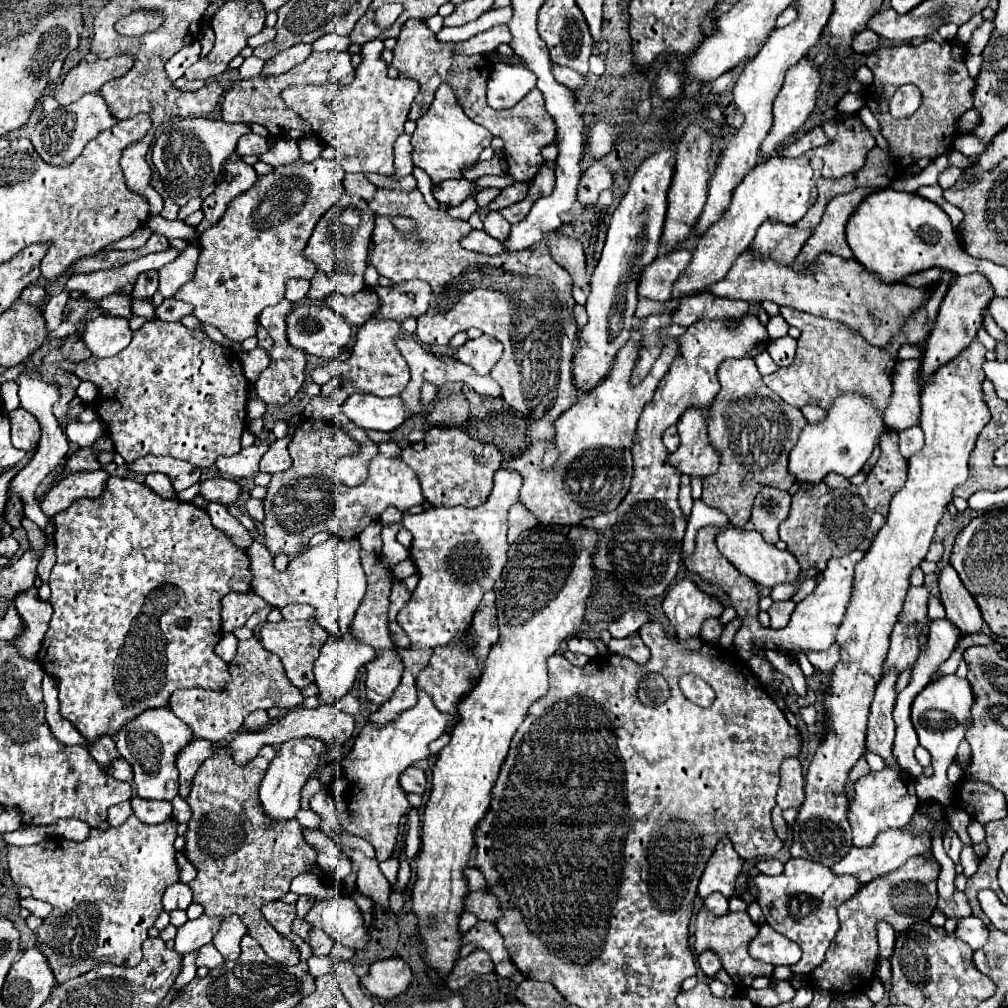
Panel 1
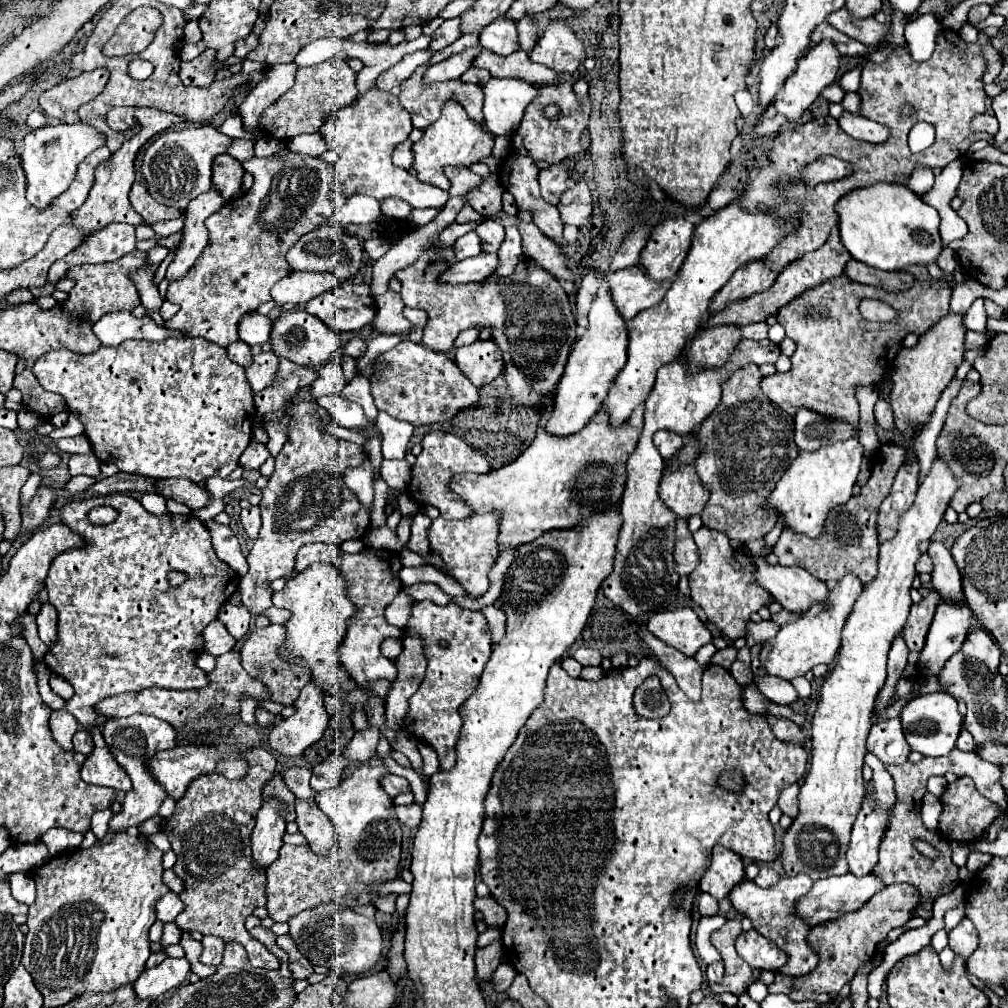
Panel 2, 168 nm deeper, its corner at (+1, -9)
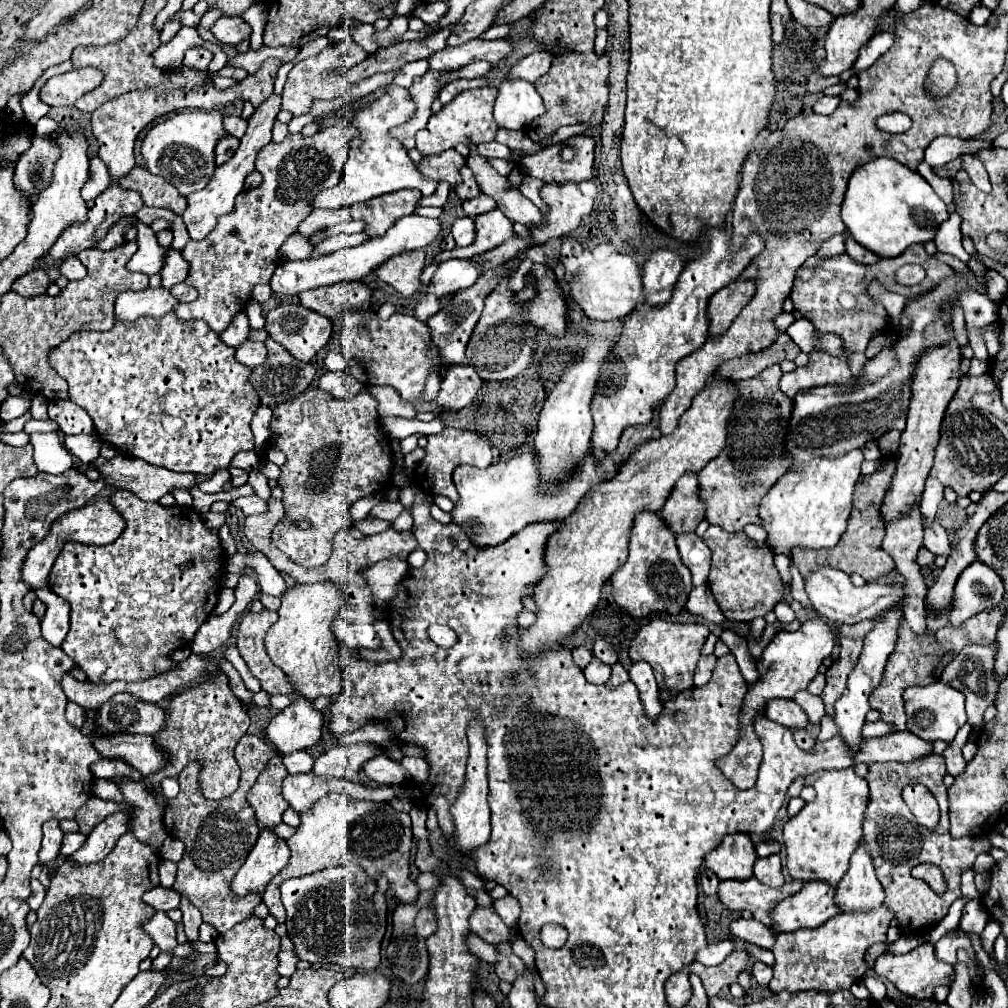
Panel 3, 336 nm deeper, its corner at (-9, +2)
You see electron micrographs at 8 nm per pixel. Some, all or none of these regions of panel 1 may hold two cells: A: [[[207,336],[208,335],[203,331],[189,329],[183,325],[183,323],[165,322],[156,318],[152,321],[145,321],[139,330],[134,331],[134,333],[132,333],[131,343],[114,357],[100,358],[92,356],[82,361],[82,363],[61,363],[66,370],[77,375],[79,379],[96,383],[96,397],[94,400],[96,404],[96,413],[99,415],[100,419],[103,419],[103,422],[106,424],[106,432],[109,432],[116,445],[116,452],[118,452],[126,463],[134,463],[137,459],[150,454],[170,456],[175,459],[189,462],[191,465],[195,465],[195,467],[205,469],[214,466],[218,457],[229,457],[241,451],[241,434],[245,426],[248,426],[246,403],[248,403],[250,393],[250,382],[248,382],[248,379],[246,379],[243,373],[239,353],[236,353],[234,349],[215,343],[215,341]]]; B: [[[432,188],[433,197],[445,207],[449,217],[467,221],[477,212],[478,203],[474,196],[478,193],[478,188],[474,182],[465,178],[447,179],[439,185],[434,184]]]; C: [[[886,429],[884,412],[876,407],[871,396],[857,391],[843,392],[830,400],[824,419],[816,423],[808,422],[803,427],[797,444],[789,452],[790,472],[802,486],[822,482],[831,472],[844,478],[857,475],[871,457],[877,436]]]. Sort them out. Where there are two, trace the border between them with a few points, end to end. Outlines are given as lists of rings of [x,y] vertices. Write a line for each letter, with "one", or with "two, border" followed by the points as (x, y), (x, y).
A: one
B: two, border (473, 198), (468, 197), (458, 205), (445, 208)
C: one

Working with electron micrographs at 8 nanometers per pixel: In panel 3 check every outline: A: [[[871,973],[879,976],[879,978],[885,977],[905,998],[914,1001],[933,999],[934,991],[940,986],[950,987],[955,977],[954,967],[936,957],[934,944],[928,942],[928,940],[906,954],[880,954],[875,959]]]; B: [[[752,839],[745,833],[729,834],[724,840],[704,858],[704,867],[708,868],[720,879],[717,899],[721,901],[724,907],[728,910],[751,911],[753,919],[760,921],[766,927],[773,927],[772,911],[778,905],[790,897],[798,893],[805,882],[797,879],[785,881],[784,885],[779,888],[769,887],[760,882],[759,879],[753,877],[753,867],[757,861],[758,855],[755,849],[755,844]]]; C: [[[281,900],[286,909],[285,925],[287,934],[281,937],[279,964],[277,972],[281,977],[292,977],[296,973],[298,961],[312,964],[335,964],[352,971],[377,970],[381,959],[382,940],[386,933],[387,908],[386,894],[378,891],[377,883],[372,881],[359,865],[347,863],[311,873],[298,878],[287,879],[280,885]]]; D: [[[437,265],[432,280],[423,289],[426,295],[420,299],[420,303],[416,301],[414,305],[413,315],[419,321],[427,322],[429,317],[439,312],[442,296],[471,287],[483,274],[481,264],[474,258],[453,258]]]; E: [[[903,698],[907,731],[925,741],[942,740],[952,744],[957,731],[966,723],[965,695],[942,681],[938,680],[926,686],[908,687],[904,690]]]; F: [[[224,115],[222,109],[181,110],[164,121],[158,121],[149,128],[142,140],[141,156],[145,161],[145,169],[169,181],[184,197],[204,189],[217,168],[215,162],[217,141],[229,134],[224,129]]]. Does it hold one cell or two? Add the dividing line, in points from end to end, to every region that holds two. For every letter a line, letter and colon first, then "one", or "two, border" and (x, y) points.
A: one
B: two, border (752, 877), (750, 876), (747, 879), (720, 880)
C: two, border (287, 934), (295, 948), (295, 954), (301, 959)
D: one
E: one
F: one

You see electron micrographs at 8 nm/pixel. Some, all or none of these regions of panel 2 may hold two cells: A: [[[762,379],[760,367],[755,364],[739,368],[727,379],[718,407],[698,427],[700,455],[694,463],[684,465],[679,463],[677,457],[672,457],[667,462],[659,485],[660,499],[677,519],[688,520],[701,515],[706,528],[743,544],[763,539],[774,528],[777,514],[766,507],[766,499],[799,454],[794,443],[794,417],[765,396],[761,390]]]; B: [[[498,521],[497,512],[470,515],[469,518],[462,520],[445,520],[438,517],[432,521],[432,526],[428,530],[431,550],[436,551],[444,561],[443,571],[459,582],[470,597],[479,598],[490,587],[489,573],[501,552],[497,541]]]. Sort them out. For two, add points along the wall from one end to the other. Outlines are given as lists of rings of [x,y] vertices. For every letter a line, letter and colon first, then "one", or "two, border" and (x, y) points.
A: two, border (693, 463), (698, 481), (708, 493), (707, 501), (700, 512), (701, 514)
B: one

